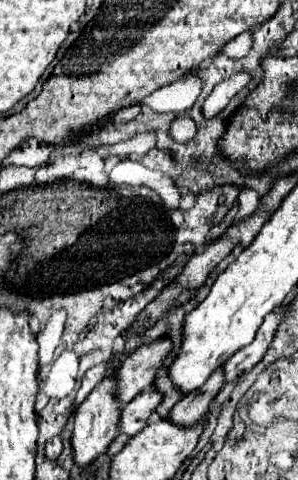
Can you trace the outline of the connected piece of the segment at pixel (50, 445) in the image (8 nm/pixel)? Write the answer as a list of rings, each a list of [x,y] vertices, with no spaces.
[[[54,436],[52,440],[46,442],[46,460],[56,460],[62,452],[62,438]]]

